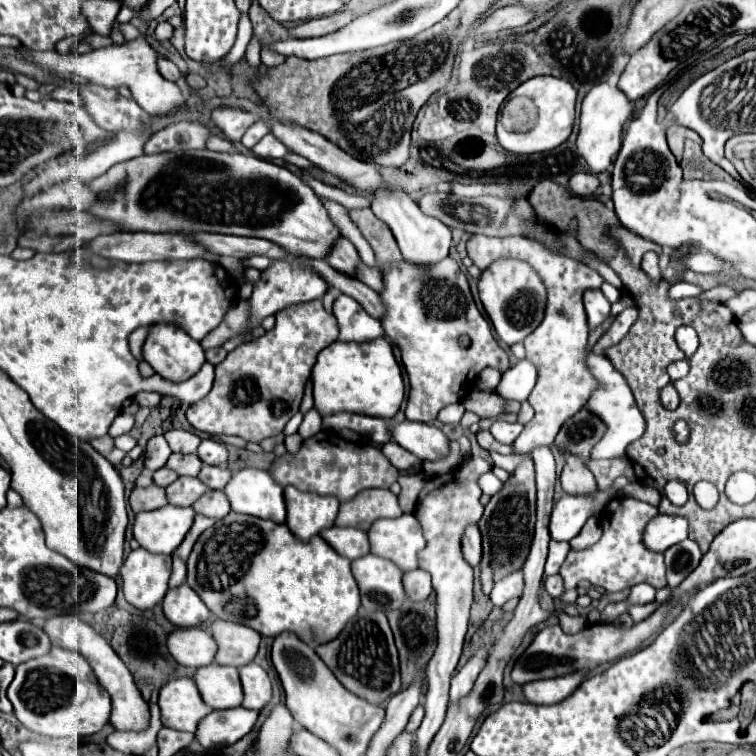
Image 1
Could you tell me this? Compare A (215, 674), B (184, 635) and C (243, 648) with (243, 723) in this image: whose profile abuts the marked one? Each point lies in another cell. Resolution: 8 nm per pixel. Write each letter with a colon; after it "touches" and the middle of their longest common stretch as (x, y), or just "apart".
A: touches (227, 708)
B: apart
C: apart

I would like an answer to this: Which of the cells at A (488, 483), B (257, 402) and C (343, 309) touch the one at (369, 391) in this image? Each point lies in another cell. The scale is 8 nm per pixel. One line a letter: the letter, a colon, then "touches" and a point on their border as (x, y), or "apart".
A: apart
B: touches (317, 355)
C: touches (361, 341)

